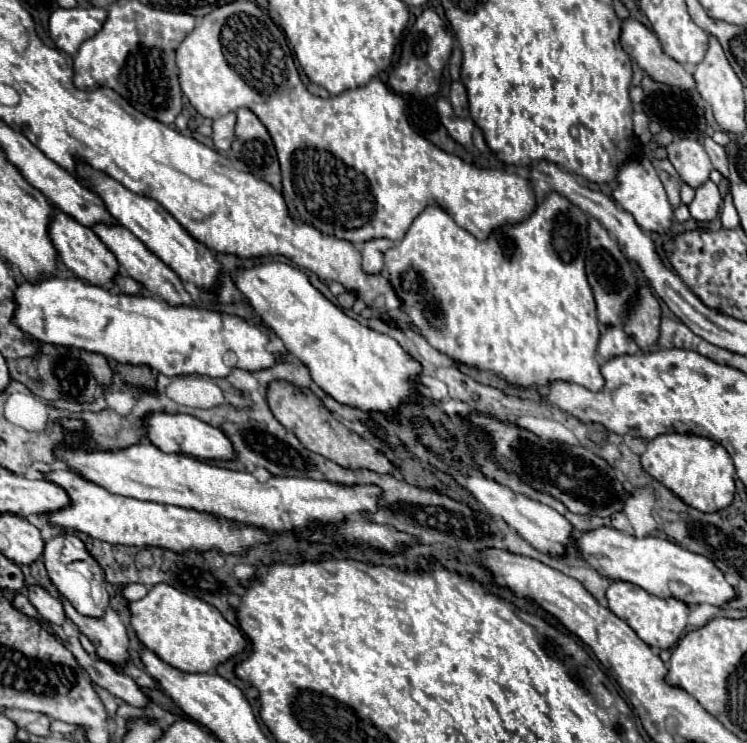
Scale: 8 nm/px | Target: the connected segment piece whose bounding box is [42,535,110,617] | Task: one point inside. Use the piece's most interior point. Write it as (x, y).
(73, 584)

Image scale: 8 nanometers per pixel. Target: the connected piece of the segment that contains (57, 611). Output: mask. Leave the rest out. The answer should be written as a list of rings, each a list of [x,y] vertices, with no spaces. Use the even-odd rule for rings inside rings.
[[[32,585],[32,587],[28,589],[28,599],[30,599],[30,603],[38,609],[38,613],[40,613],[46,621],[50,621],[50,623],[54,623],[54,625],[62,625],[62,623],[66,621],[62,603],[60,603],[56,597],[52,597],[46,589],[42,589],[42,587],[38,587],[38,585]]]

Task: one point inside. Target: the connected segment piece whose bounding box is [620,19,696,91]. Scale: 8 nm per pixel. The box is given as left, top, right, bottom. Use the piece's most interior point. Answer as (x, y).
(641, 44)

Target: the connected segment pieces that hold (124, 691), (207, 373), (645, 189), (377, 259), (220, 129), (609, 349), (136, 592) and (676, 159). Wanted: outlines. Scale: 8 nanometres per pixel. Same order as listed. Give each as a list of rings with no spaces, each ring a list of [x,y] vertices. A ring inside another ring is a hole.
[[[68,643],[68,647],[70,647],[70,651],[74,653],[76,661],[88,671],[92,683],[104,687],[106,691],[110,691],[112,695],[120,697],[122,701],[126,701],[126,703],[130,703],[130,705],[144,707],[144,705],[148,703],[148,699],[146,699],[146,695],[140,691],[140,687],[138,687],[126,673],[122,673],[122,671],[118,673],[112,663],[108,663],[108,661],[104,661],[104,659],[100,659],[100,657],[90,657],[90,655],[80,647],[80,643],[76,643],[76,645],[70,645],[70,643]]]
[[[54,275],[44,279],[42,283],[26,283],[18,287],[18,313],[14,315],[14,323],[28,333],[30,337],[62,347],[76,347],[92,353],[100,353],[118,363],[130,365],[146,365],[162,375],[204,375],[204,377],[226,377],[232,369],[258,371],[272,367],[276,357],[266,351],[268,335],[250,325],[248,321],[232,315],[224,315],[218,311],[204,311],[196,307],[170,307],[166,301],[158,297],[142,297],[142,295],[124,295],[106,291],[96,285],[86,285],[78,277],[62,277]]]
[[[636,159],[636,161],[626,163],[626,169],[620,169],[616,173],[612,197],[624,211],[628,211],[636,219],[636,223],[644,231],[656,231],[656,233],[668,231],[668,227],[672,223],[672,205],[668,203],[666,191],[664,191],[662,183],[658,179],[658,173],[650,161]]]
[[[370,239],[362,249],[362,267],[366,273],[380,273],[384,267],[384,251],[388,251],[394,243],[390,239]]]
[[[226,113],[218,119],[214,119],[212,141],[214,141],[214,147],[218,151],[228,151],[230,149],[230,143],[232,143],[232,137],[234,137],[234,125],[236,125],[236,115],[234,113]]]
[[[604,325],[598,341],[598,357],[600,361],[608,361],[610,357],[622,353],[638,353],[640,347],[634,343],[632,337],[624,333],[620,325]]]
[[[138,583],[128,585],[128,587],[124,587],[124,591],[122,591],[122,595],[124,595],[126,599],[130,599],[130,601],[138,601],[138,599],[142,599],[146,593],[148,593],[148,589],[146,589],[144,585],[138,585]]]
[[[676,139],[668,147],[668,159],[690,187],[698,187],[702,181],[708,181],[712,163],[706,157],[706,151],[702,143],[696,139]]]

